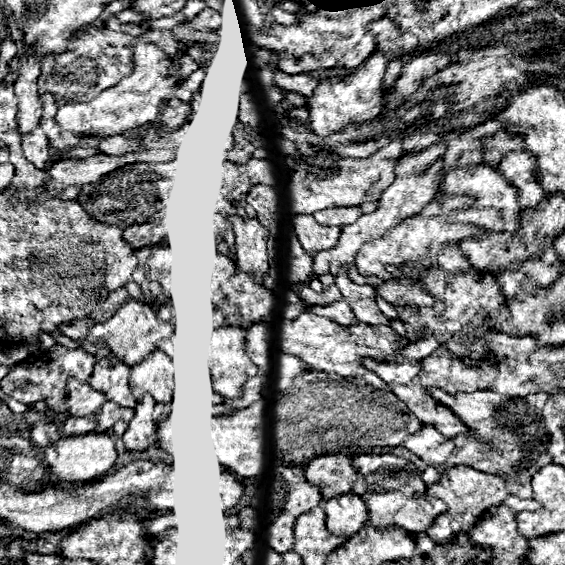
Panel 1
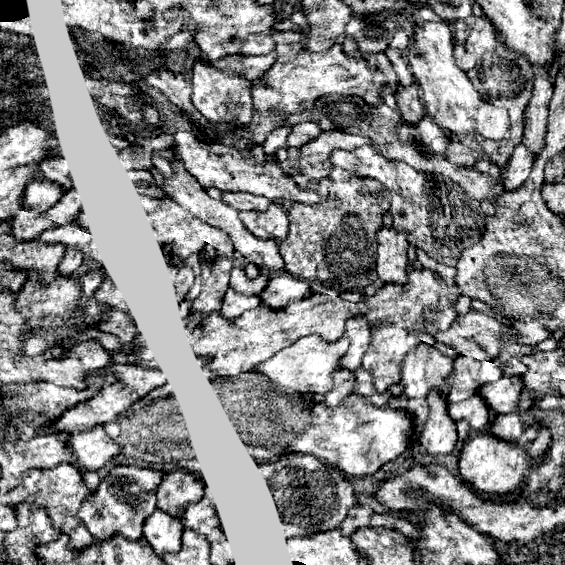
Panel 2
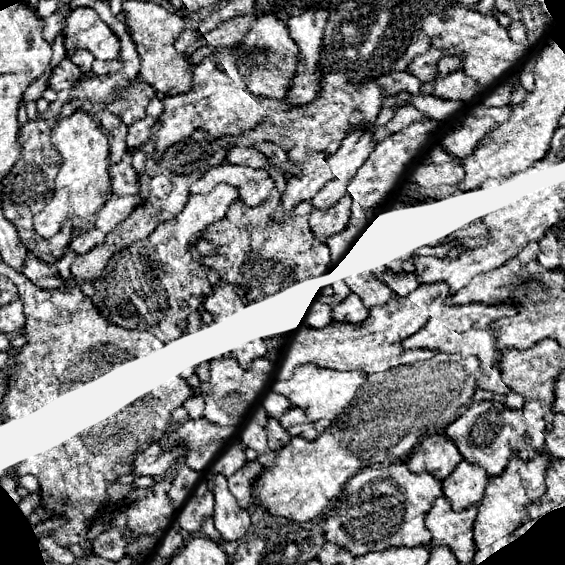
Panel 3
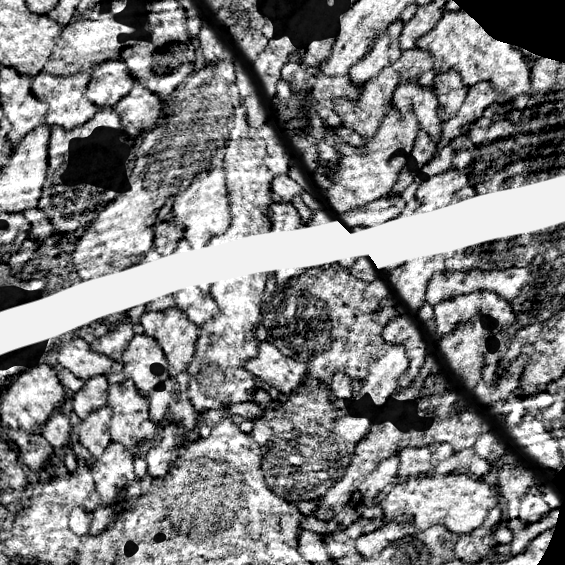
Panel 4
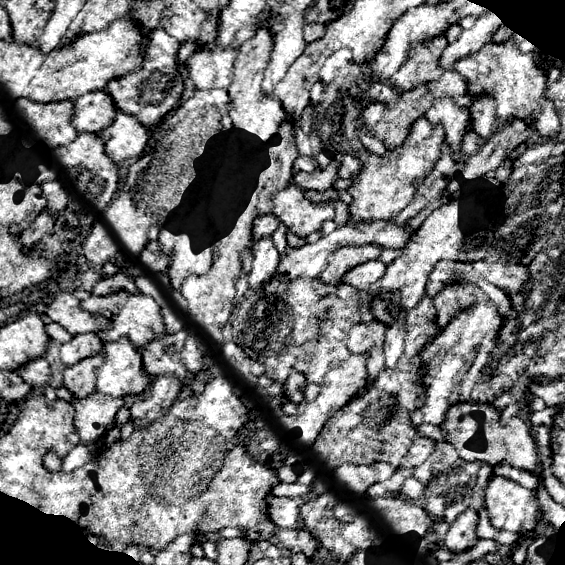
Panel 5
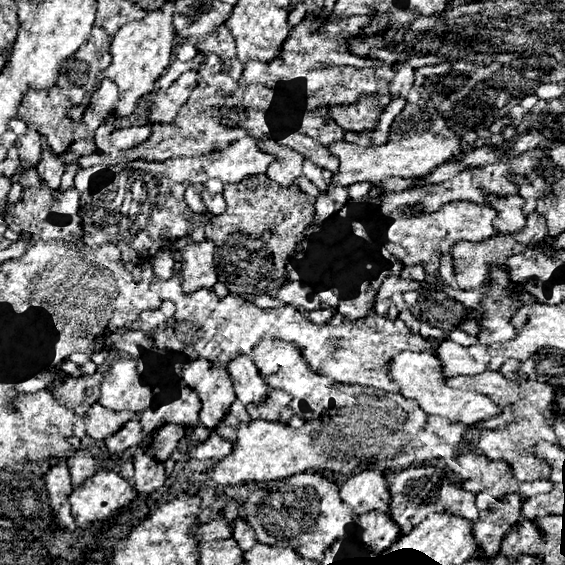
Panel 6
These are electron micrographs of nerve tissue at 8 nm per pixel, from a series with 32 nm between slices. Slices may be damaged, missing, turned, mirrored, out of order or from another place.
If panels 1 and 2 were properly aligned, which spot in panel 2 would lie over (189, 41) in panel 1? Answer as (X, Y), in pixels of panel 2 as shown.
(401, 15)

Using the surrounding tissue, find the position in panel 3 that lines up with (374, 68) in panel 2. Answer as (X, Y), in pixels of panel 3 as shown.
(142, 135)

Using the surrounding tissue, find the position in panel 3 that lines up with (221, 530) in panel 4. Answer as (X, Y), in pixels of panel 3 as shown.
(65, 368)

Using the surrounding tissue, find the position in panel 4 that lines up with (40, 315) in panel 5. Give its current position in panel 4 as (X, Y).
(49, 361)

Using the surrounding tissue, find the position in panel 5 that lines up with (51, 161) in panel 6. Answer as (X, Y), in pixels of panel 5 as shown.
(288, 512)

